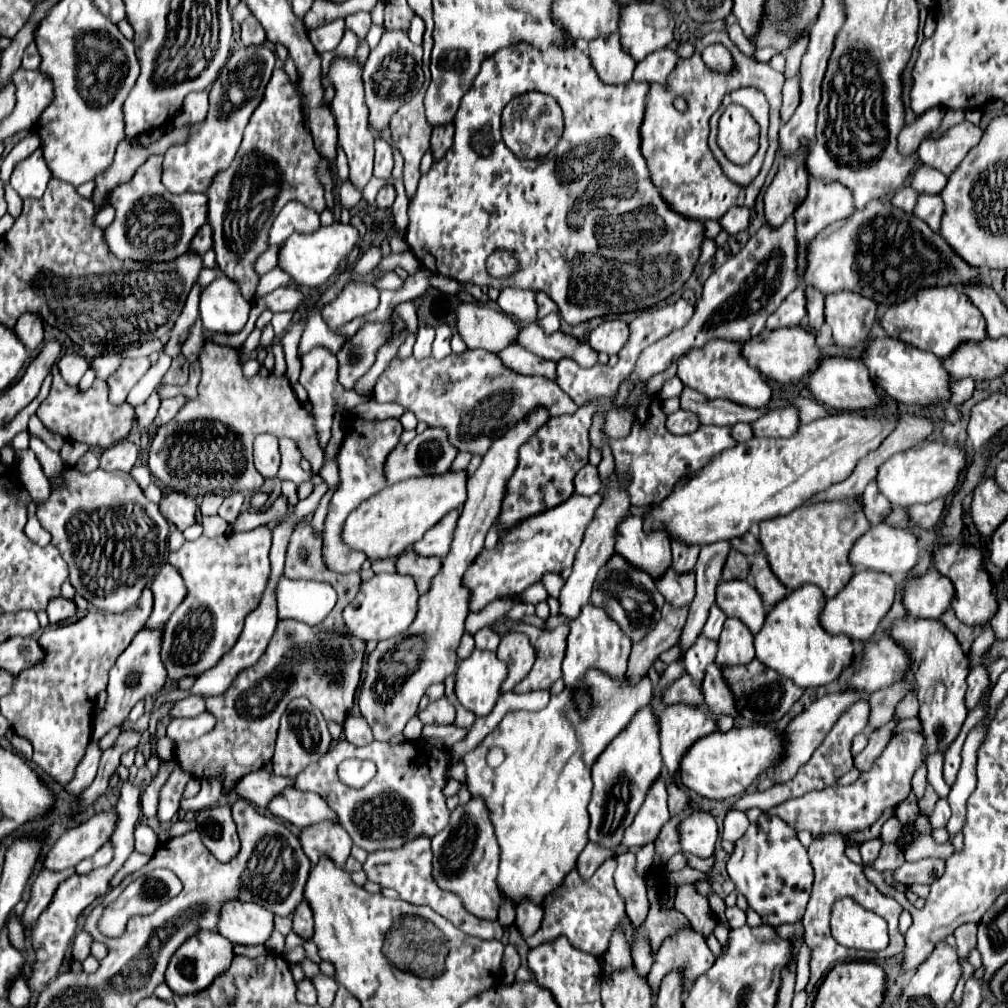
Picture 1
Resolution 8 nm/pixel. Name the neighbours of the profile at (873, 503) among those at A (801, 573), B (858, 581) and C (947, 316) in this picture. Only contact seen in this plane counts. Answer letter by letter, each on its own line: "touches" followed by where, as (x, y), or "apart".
A: touches (865, 514)
B: apart
C: apart

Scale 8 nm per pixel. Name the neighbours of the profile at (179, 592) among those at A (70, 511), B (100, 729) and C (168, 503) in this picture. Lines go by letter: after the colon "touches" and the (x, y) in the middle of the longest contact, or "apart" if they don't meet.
A: touches (157, 572)
B: touches (153, 627)
C: apart

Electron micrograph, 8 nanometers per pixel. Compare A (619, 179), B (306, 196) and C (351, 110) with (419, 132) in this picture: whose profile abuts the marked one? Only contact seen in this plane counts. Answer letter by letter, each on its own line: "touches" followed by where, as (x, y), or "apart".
A: touches (416, 187)
B: apart
C: apart

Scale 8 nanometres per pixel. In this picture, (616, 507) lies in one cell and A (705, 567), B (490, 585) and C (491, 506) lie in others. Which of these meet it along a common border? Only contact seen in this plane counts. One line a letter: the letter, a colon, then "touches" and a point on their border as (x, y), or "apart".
A: apart
B: touches (584, 532)
C: apart

